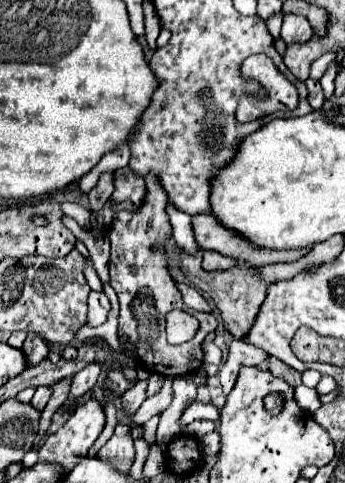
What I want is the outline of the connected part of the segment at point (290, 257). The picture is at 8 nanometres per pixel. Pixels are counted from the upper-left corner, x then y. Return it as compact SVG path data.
M193 215L191 217L191 227L195 241L201 249L217 251L223 255L229 255L237 259L239 263L247 265L265 265L265 263L291 263L301 257L305 257L311 249L299 249L299 251L271 251L271 249L261 249L245 241L243 237L235 235L233 231L225 229L223 225L217 223L215 217L209 215Z

